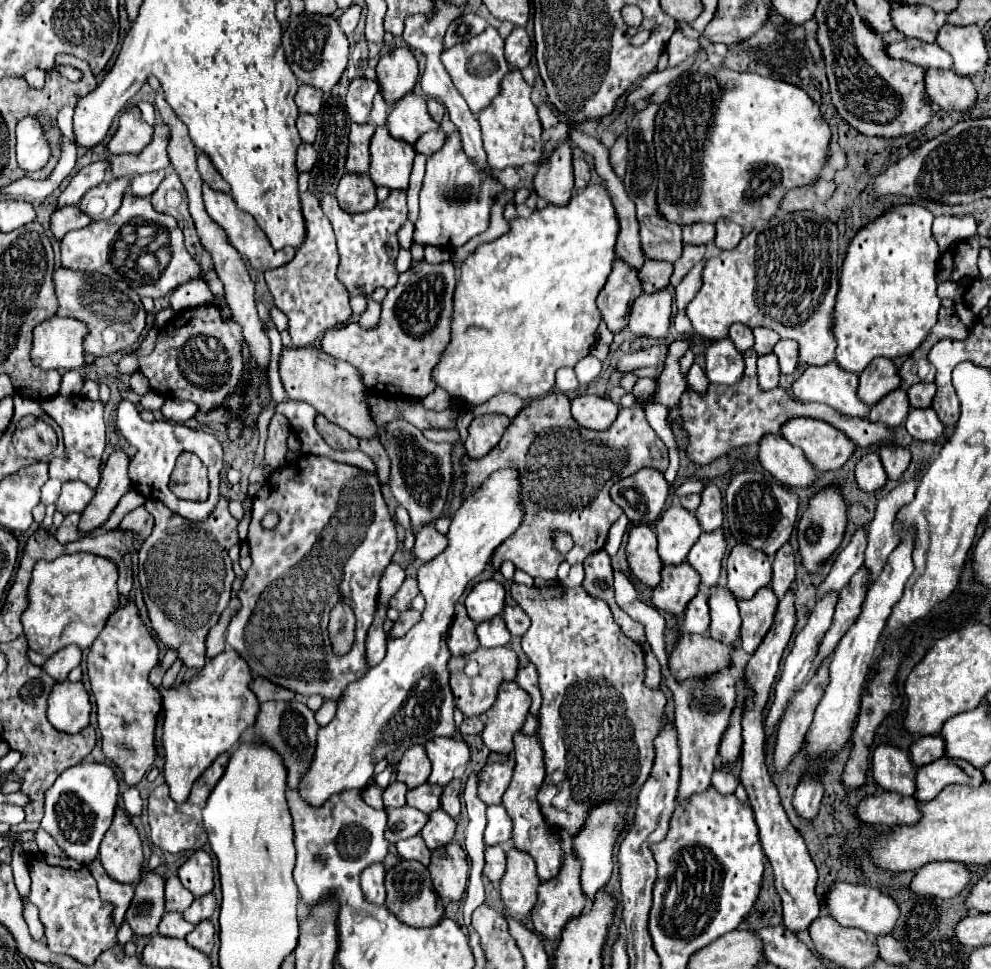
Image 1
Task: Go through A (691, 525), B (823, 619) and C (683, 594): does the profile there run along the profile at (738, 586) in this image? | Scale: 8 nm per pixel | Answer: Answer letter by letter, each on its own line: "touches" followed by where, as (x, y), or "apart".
A: apart
B: apart
C: apart

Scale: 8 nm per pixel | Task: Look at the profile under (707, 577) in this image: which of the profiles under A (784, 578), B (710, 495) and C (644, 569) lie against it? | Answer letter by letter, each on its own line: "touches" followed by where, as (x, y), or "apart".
A: apart
B: touches (712, 531)
C: apart

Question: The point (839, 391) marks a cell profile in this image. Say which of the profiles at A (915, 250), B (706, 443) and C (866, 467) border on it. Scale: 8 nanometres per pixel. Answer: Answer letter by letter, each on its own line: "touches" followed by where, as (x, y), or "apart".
A: touches (845, 369)
B: touches (827, 406)
C: apart

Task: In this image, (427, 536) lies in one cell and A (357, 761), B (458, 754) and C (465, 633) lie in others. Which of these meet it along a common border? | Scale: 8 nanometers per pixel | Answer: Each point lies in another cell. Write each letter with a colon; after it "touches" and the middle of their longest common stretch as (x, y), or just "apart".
A: touches (440, 553)
B: apart
C: apart

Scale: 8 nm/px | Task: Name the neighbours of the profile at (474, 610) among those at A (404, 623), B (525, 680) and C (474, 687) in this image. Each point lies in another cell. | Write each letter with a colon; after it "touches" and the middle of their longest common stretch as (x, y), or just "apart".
A: apart
B: apart
C: apart

